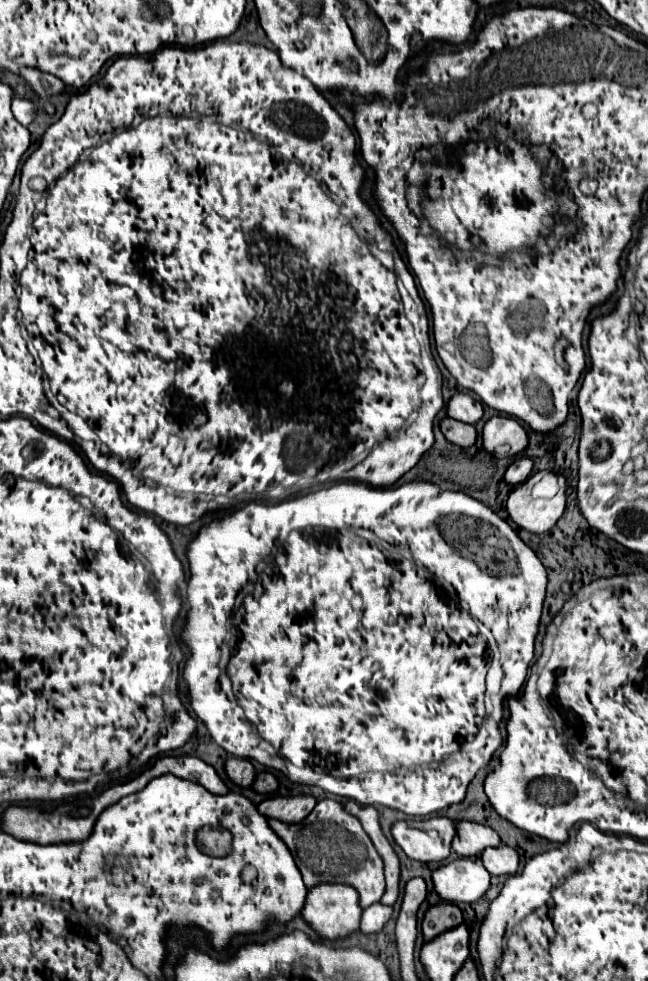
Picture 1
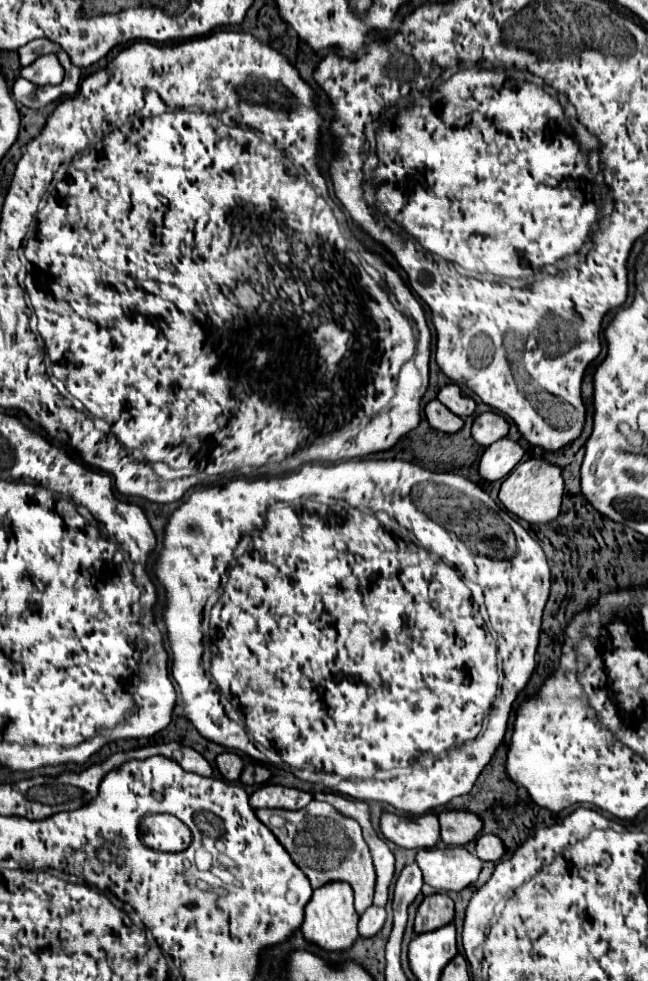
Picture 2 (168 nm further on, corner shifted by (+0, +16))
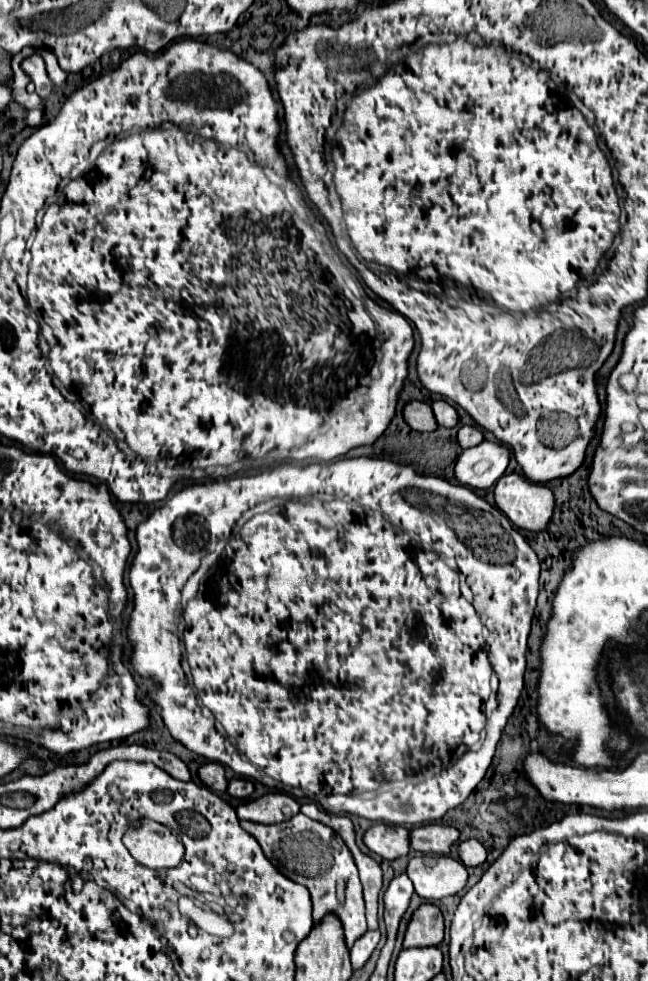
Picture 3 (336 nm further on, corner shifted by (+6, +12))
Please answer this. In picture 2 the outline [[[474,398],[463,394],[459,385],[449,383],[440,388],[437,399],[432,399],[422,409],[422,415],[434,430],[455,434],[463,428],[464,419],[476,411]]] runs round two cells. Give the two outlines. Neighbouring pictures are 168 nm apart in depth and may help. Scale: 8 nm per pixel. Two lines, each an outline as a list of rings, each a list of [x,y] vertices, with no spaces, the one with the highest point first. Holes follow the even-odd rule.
[[[453,382],[440,388],[437,400],[440,400],[448,410],[463,419],[469,419],[477,408],[474,398],[464,395],[459,385]]]
[[[432,399],[422,409],[422,415],[434,430],[446,434],[455,434],[463,428],[465,422],[463,418],[448,410],[440,400]]]

